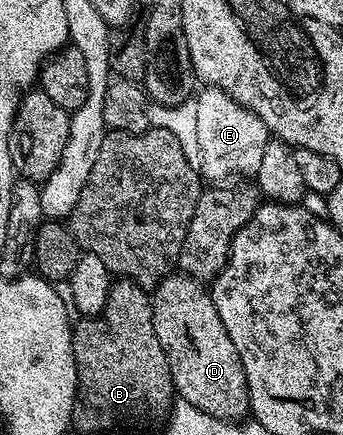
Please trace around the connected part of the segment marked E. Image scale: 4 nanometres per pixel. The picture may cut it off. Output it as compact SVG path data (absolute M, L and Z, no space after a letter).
M202 88L195 100L195 152L201 156L199 172L202 178L209 183L229 183L234 179L252 178L259 171L259 163L263 163L263 147L267 147L271 140L263 119L231 99L231 95L227 95L222 89Z

